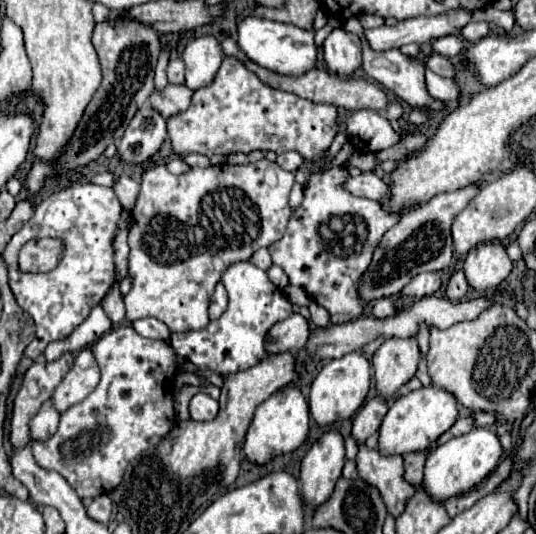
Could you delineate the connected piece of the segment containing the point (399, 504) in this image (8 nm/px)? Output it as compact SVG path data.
M359 444L357 472L367 484L381 492L387 512L399 518L411 494L415 494L415 488L403 480L403 456L379 456L377 450Z

